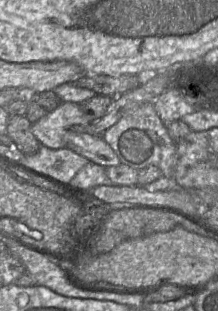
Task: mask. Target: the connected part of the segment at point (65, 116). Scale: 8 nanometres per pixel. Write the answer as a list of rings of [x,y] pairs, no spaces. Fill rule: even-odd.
[[[61,101],[56,109],[32,123],[31,131],[41,145],[59,149],[67,146],[70,133],[86,132],[89,123],[79,104]]]

